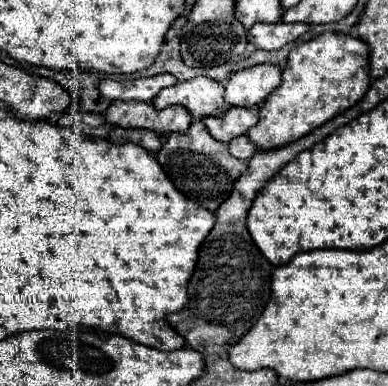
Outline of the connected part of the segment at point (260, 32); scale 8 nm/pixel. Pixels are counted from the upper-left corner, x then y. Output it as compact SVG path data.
M284 21L272 23L272 25L256 23L248 31L248 41L254 43L258 49L276 51L276 49L282 49L284 45L296 41L308 29L310 29L310 25L290 25L290 23L284 23Z

